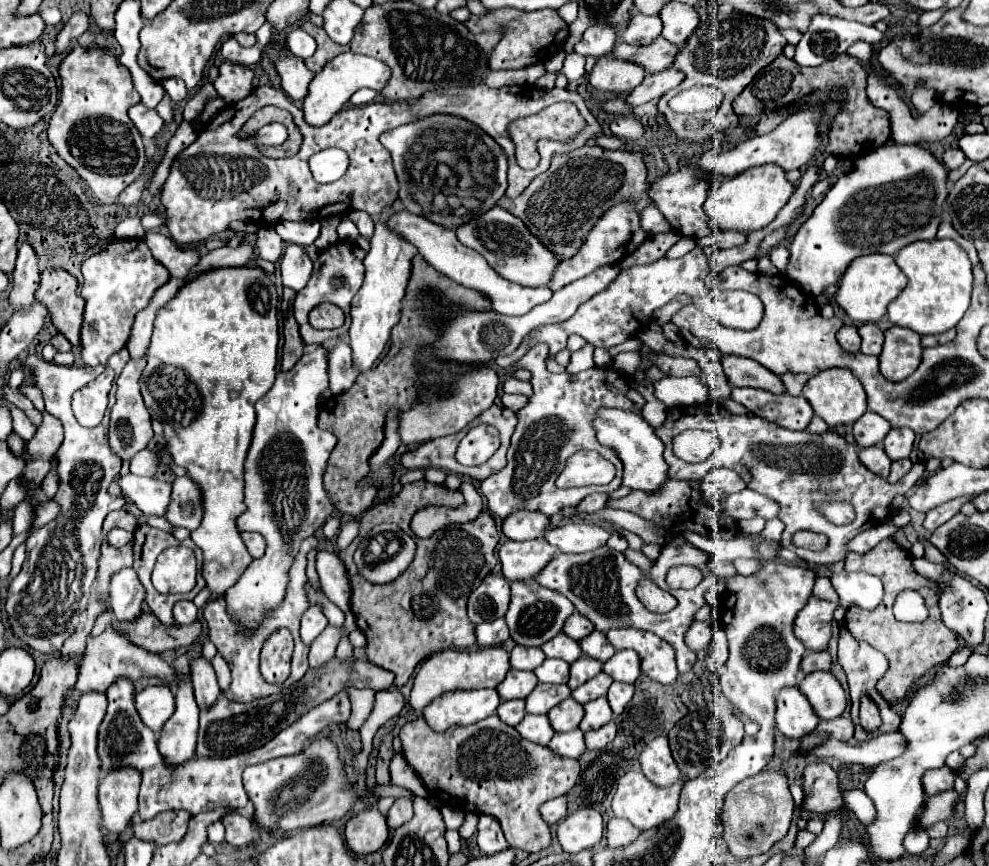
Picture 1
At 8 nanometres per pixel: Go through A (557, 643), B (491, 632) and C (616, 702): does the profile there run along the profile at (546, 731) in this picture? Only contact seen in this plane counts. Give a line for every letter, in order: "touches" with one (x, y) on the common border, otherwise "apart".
A: apart
B: apart
C: apart

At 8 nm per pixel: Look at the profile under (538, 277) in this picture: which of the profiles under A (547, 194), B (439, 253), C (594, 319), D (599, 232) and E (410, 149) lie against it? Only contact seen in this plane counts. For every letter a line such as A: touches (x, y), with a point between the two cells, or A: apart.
A: touches (529, 231)
B: touches (492, 266)
C: apart
D: touches (553, 273)
E: touches (474, 216)

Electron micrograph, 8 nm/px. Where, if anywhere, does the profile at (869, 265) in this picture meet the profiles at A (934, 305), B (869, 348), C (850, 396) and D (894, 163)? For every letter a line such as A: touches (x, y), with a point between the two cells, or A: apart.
A: touches (903, 289)
B: touches (866, 322)
C: apart
D: touches (862, 256)

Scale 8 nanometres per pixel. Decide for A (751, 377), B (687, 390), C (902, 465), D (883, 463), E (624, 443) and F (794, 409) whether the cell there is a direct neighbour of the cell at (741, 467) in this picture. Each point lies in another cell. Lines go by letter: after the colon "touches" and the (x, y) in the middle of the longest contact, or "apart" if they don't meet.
A: apart
B: touches (684, 406)
C: touches (901, 477)
D: touches (867, 467)
E: touches (663, 453)
F: touches (776, 424)

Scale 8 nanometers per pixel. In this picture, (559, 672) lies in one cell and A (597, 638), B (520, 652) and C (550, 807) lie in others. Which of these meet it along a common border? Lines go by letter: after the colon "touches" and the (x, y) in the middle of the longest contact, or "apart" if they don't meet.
A: apart
B: touches (539, 665)
C: apart

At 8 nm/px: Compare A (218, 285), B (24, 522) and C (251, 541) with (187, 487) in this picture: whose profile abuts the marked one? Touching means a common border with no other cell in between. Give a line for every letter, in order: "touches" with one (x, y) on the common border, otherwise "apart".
A: touches (202, 500)
B: apart
C: apart

